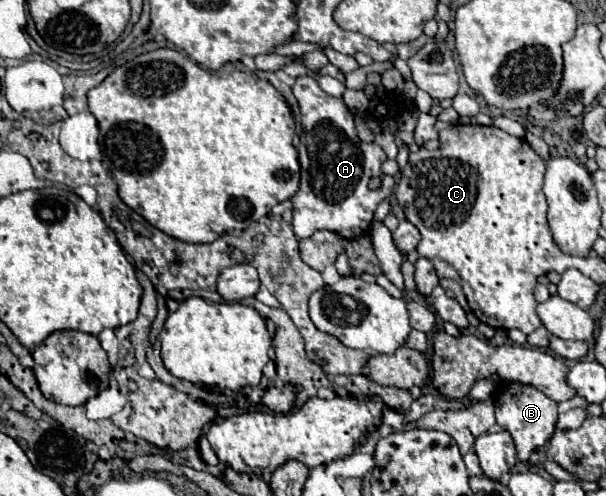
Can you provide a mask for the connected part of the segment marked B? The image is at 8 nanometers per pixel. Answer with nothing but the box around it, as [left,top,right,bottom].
[494,384,558,460]

